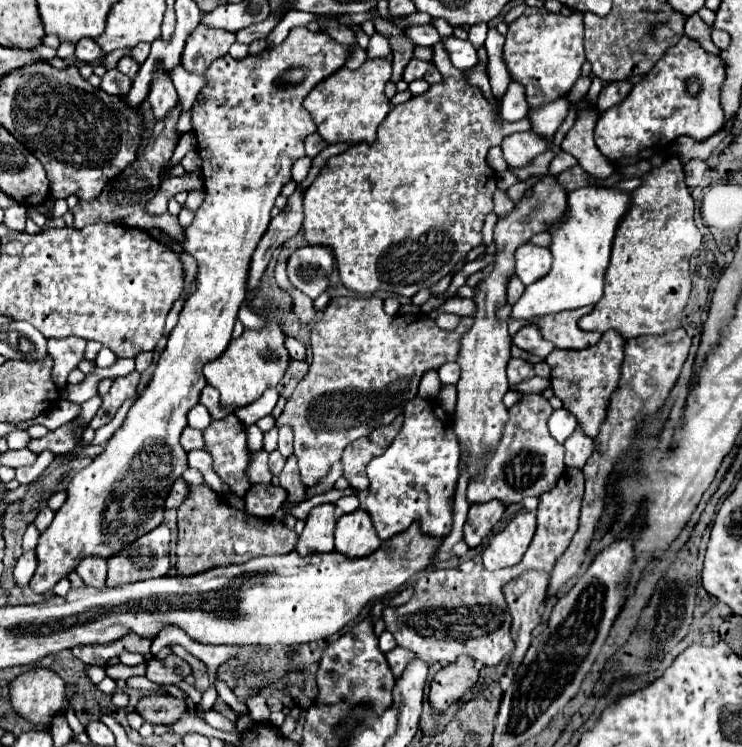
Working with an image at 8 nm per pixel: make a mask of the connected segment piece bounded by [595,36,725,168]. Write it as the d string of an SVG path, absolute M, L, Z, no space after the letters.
M683 36L679 48L665 52L665 64L655 64L619 106L601 114L595 126L599 152L613 162L613 166L623 168L663 154L679 136L691 136L693 140L713 136L723 124L723 108L719 102L723 80L725 68L721 58L709 54L697 40Z

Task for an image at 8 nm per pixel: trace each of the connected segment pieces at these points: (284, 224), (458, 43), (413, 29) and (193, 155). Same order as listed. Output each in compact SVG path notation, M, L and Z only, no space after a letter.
M297 188L295 194L289 196L287 206L275 218L271 218L267 232L263 234L261 242L257 244L257 250L253 254L253 266L249 266L247 292L251 292L259 284L273 252L279 246L283 246L283 242L293 238L301 230L301 224L303 224L303 192Z
M453 36L453 38L445 40L445 48L447 48L455 68L467 70L467 68L473 68L473 66L479 64L477 50L473 48L473 44L469 40L459 40L459 38Z
M413 24L407 28L407 36L415 40L417 46L429 46L429 48L433 48L441 40L433 24Z
M191 150L185 154L185 158L181 160L181 166L187 170L187 172L195 172L201 168L201 158L197 154L197 150Z

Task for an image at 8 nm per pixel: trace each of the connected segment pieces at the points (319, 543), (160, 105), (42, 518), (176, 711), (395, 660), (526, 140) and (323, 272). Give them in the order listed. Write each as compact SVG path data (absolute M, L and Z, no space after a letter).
M321 504L313 508L305 520L305 530L299 536L297 552L303 556L333 552L333 530L335 530L335 506Z
M157 70L153 76L149 104L151 104L151 110L153 110L157 122L163 120L177 104L177 92L171 84L171 78L163 70Z
M45 506L45 508L37 514L33 523L40 532L43 532L50 526L51 522L53 522L53 516L55 516L55 512Z
M153 694L139 700L137 712L143 716L145 722L171 726L187 712L187 704L183 698L175 698L169 694Z
M395 648L395 650L387 652L385 656L387 656L387 662L389 662L395 678L399 678L399 676L403 674L405 666L407 666L411 660L415 660L415 654L413 654L411 650L405 650L405 648Z
M529 130L529 132L509 134L507 138L503 138L501 148L511 168L523 168L529 166L537 154L543 154L547 150L547 142Z
M305 246L291 254L287 262L289 282L315 300L329 286L327 274L333 272L333 254L325 246Z

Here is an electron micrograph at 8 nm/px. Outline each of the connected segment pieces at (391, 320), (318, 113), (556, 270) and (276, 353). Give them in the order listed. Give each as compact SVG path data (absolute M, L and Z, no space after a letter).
M377 296L333 298L311 332L313 362L309 366L309 374L297 384L293 396L287 400L283 414L275 420L277 428L293 428L295 458L299 462L301 480L307 484L307 488L315 486L331 472L331 466L341 458L347 444L361 436L367 436L379 426L387 426L389 422L393 422L401 414L405 402L417 396L417 388L425 372L439 370L445 362L455 362L461 334L471 326L473 318L461 318L459 326L447 332L441 330L435 320L423 312L389 316L383 310L383 300Z
M367 60L359 70L337 70L333 76L319 82L305 98L303 106L317 124L317 132L327 144L373 144L377 138L377 126L389 114L389 98L385 96L385 84L391 80L391 60Z
M577 188L567 196L567 218L559 224L559 228L551 234L551 246L553 264L549 274L533 282L531 286L525 288L525 294L519 298L519 302L513 306L513 318L535 318L535 316L545 316L561 310L573 310L581 308L587 304L597 304L603 296L603 278L605 270L609 266L609 254L611 254L611 244L615 238L615 230L623 218L623 214L631 206L631 194L613 190L613 188Z
M265 318L263 330L245 330L239 338L231 340L227 350L213 362L205 364L203 374L207 382L221 392L223 406L247 406L255 402L267 388L275 388L287 372L289 352L285 348L283 324L277 318Z

